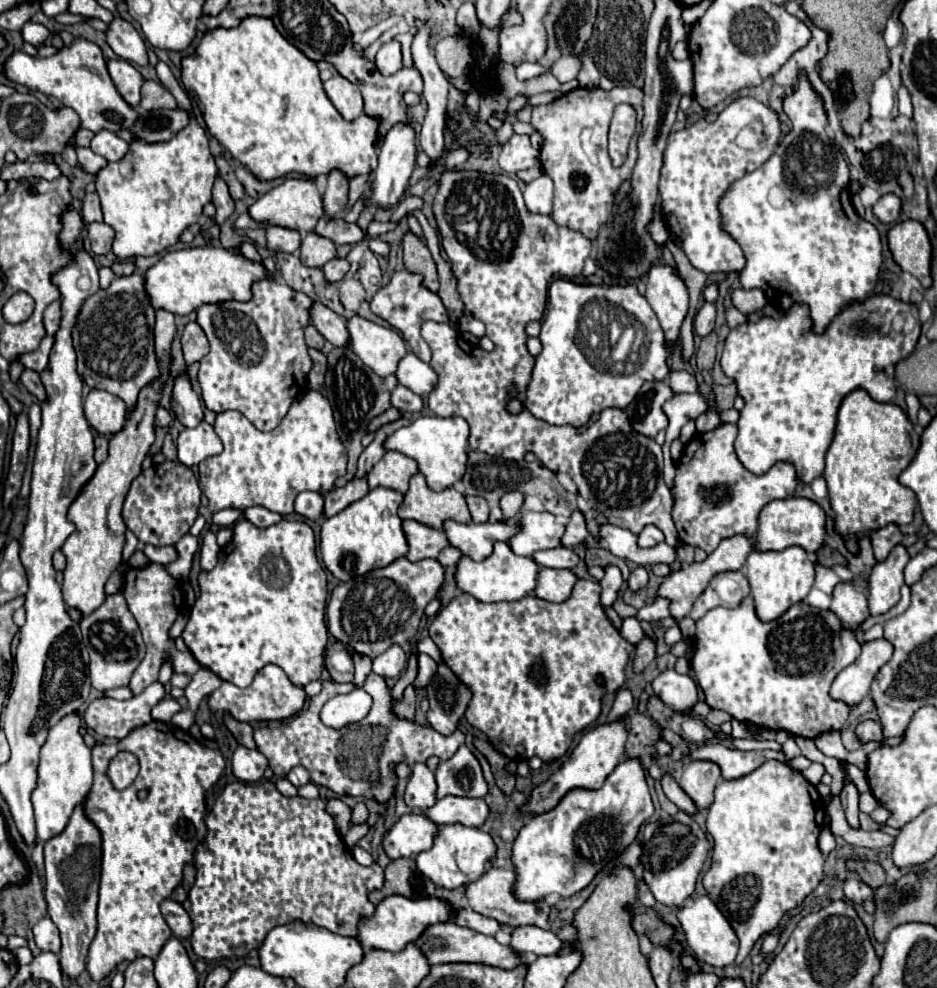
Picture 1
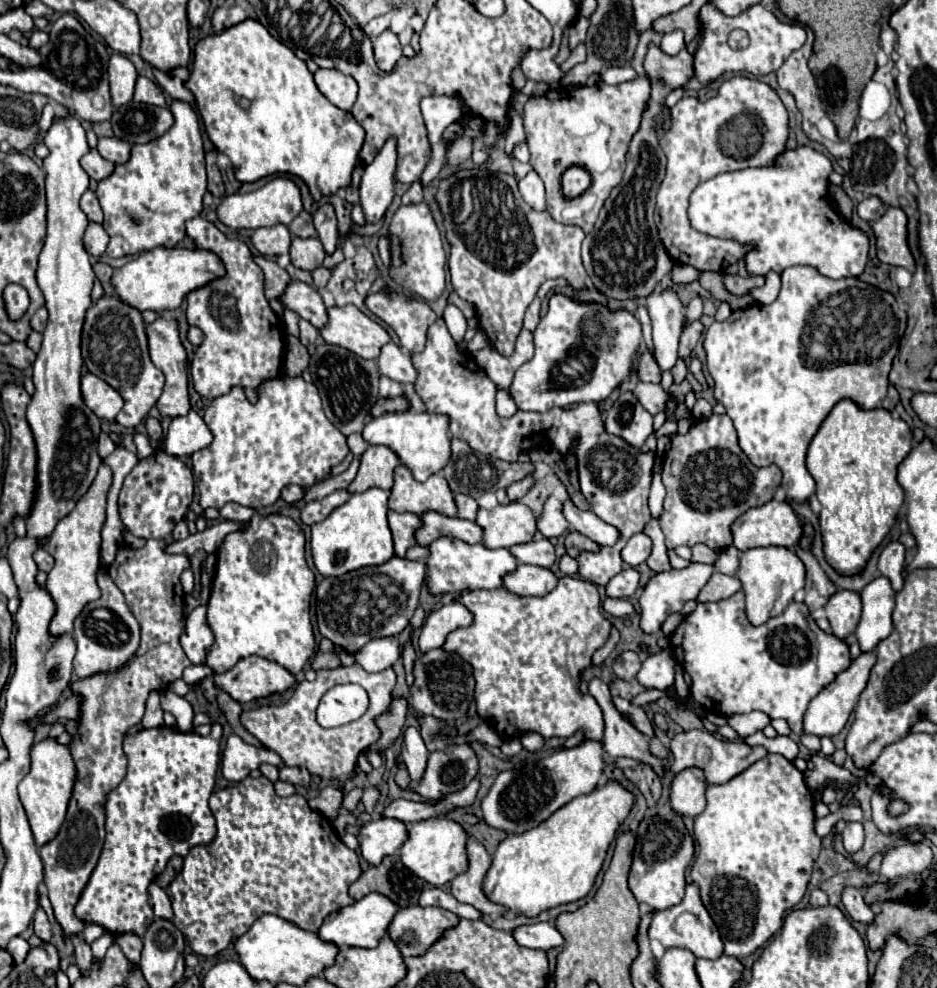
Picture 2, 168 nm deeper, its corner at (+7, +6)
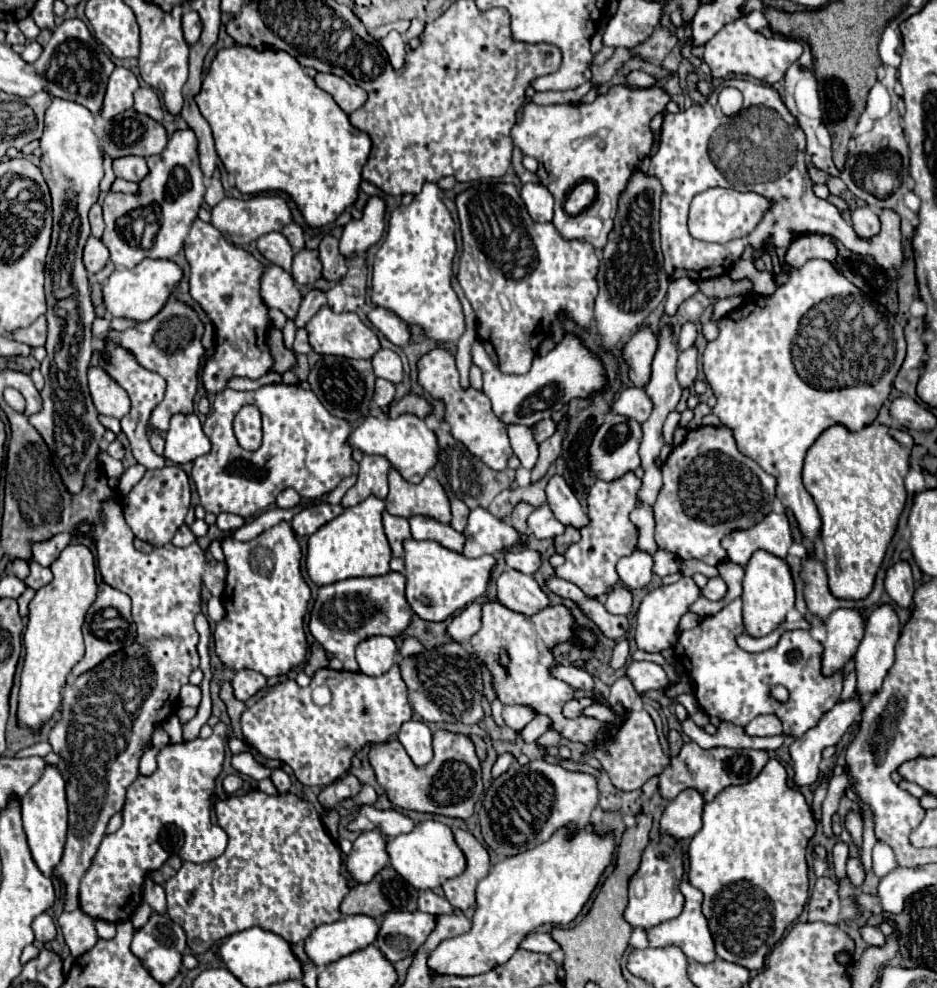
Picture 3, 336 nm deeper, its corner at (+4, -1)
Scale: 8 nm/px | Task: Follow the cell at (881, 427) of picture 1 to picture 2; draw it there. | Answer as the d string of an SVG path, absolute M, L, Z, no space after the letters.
M843 398L823 420L807 452L807 470L817 482L825 558L837 572L859 572L893 526L903 504L895 468L909 452L911 428L885 408L861 410L853 400Z

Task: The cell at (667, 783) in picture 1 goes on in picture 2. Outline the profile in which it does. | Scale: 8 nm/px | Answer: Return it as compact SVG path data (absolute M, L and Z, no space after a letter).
M593 678L589 682L589 694L597 700L597 704L603 710L603 720L605 720L605 738L603 738L603 742L605 742L607 754L611 758L621 758L621 756L637 758L639 762L649 764L653 768L653 772L659 778L663 778L665 776L663 762L649 752L647 738L633 724L629 724L619 714L619 710L613 706L609 686L603 684L599 678Z

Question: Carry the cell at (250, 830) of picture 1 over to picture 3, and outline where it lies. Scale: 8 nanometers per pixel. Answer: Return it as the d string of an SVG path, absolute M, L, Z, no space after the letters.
M250 791L242 797L232 795L224 801L218 801L216 817L218 825L228 835L226 851L208 863L184 861L180 871L164 883L168 895L166 913L186 931L188 947L194 953L204 953L224 937L250 927L276 933L288 943L300 943L318 925L340 919L340 903L348 893L348 883L340 873L342 857L312 803L292 793L266 795L262 791Z

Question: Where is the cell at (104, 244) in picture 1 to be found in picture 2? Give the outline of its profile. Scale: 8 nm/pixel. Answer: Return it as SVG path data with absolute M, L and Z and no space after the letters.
M89 222L87 230L85 230L85 236L83 236L83 244L85 244L85 250L91 254L91 256L101 256L109 244L109 236L107 232L103 230L101 224L97 222Z

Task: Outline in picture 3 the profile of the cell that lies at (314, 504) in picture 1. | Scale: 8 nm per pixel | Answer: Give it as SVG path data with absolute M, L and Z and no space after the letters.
M286 489L276 497L276 507L280 509L292 509L300 503L300 495L294 489Z

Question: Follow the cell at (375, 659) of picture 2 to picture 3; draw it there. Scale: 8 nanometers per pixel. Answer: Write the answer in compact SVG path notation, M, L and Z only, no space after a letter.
M374 635L356 645L356 661L360 671L370 677L384 675L396 663L398 647L392 637Z

